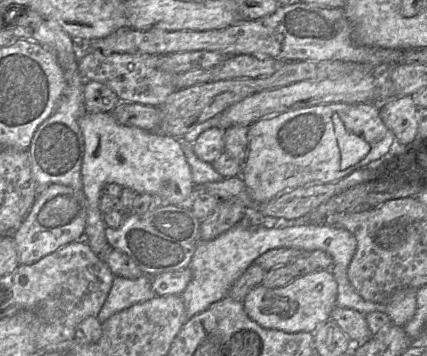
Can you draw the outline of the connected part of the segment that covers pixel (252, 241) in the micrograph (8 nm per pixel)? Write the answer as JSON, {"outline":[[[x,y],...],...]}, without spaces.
{"outline":[[[304,219],[293,225],[280,225],[274,228],[257,228],[237,224],[213,240],[199,240],[188,266],[192,277],[181,294],[187,320],[228,296],[235,281],[261,254],[280,247],[294,248],[304,253],[310,253],[318,249],[327,252],[333,259],[330,270],[338,285],[336,306],[355,309],[364,315],[374,311],[385,313],[386,303],[365,300],[356,292],[348,280],[348,266],[357,247],[355,236],[344,228],[335,228],[326,223],[312,223]]]}

